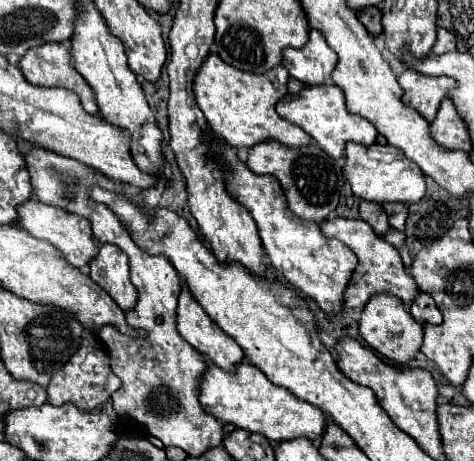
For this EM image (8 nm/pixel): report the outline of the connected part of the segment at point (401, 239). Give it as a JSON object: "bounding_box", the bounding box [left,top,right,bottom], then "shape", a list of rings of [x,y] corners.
{"bounding_box":[385,229,411,267],"shape":[[[389,229],[389,231],[387,231],[387,235],[385,235],[385,241],[387,241],[387,243],[391,243],[393,247],[397,247],[397,251],[399,251],[399,253],[401,253],[401,257],[403,257],[405,267],[409,267],[411,257],[409,257],[409,253],[407,253],[405,233],[401,233],[401,231],[397,231],[397,229]]]}

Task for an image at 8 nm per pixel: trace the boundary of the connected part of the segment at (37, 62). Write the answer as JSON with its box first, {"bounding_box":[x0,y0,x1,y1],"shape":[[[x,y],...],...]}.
{"bounding_box":[19,43,99,115],"shape":[[[45,43],[41,47],[33,47],[21,57],[19,69],[25,79],[33,85],[43,87],[65,87],[79,95],[87,113],[99,115],[99,107],[95,103],[95,93],[89,83],[81,77],[81,73],[73,67],[69,47],[61,43]]]}

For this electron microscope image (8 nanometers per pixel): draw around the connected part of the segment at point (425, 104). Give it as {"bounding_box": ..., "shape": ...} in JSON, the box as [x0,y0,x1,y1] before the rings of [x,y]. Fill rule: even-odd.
{"bounding_box":[399,69,457,123],"shape":[[[405,69],[399,75],[399,85],[405,91],[403,103],[425,115],[425,119],[431,123],[439,111],[441,101],[457,83],[449,77],[427,77],[415,69]]]}

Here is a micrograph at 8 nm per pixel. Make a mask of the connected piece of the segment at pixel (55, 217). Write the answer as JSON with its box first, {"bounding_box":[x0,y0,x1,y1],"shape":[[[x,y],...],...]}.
{"bounding_box":[19,199,99,267],"shape":[[[29,199],[27,203],[19,205],[19,225],[31,233],[37,239],[49,241],[51,245],[55,245],[59,251],[63,251],[65,259],[73,265],[73,267],[83,267],[89,265],[91,259],[97,255],[99,245],[95,245],[93,241],[93,233],[91,233],[91,223],[85,217],[73,215],[61,207],[53,207],[53,205],[45,205],[37,199]]]}

